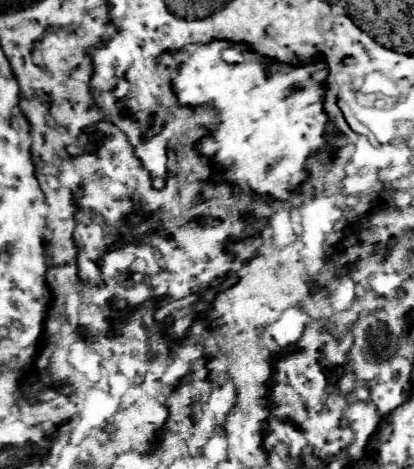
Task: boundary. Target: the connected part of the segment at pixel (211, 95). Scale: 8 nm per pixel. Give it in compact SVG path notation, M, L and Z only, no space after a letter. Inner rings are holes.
M209 37L205 43L195 47L185 47L183 59L175 65L171 75L171 91L177 97L179 105L185 107L213 107L217 111L217 127L201 137L195 143L195 149L207 151L215 155L215 161L227 161L228 171L224 179L233 184L233 193L241 193L243 189L251 189L255 195L265 195L267 201L287 201L303 181L307 181L309 171L305 169L305 161L329 147L329 115L323 111L325 97L325 79L329 75L329 65L323 57L315 59L309 65L301 65L288 73L267 73L263 65L257 63L237 63L229 65L223 61L221 51L229 45L229 41Z

